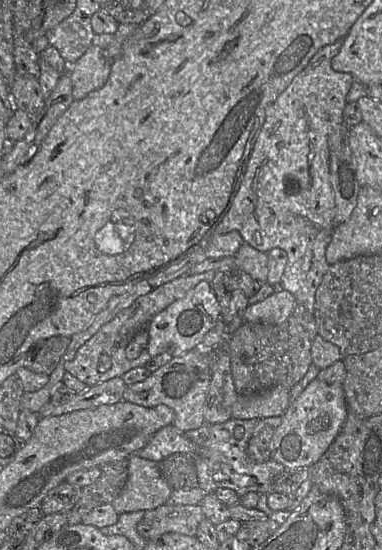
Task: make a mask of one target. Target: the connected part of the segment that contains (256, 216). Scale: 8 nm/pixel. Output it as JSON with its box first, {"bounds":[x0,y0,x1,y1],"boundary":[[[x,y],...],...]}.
{"bounds":[213,39,355,313],"boundary":[[[338,39],[321,48],[266,108],[265,121],[248,159],[239,190],[229,210],[213,230],[214,234],[236,230],[243,242],[263,253],[273,248],[283,249],[287,253],[287,263],[278,288],[290,292],[297,304],[310,313],[314,310],[316,290],[330,267],[325,252],[335,228],[336,205],[330,182],[329,135],[335,127],[344,124],[346,97],[355,81],[351,74],[335,71],[331,66],[331,60],[339,52],[343,40]]]}

